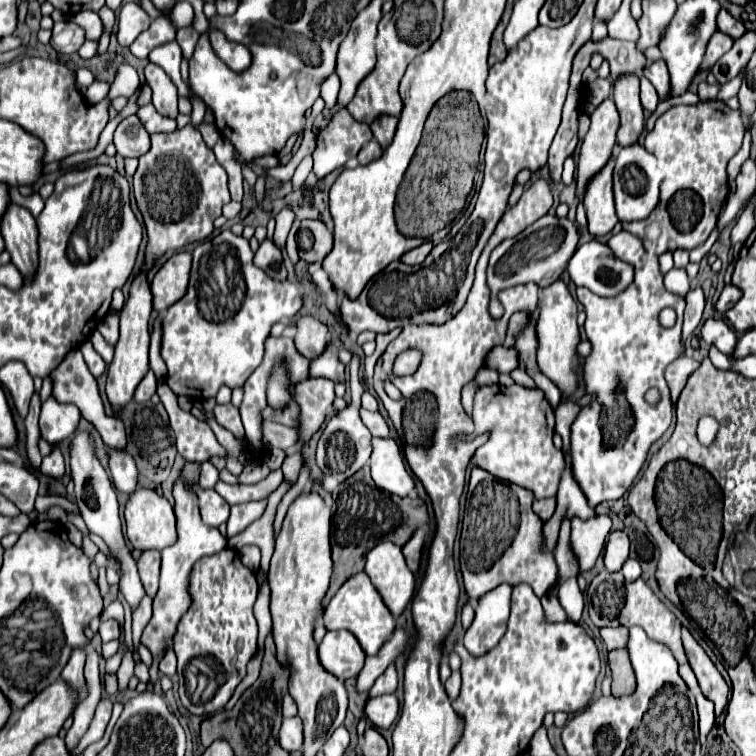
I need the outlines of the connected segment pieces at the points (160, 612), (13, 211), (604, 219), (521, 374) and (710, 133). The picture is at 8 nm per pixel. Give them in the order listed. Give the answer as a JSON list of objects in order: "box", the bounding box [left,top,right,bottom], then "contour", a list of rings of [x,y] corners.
[{"box":[141,474,227,656],"contour":[[[179,474],[175,484],[173,484],[173,498],[175,498],[175,516],[177,516],[179,540],[175,546],[169,546],[161,552],[161,556],[163,556],[161,580],[159,580],[159,592],[153,598],[153,618],[149,620],[149,624],[145,626],[143,636],[141,636],[141,644],[147,646],[153,656],[163,656],[167,650],[171,650],[175,628],[177,628],[181,616],[193,604],[193,598],[189,592],[189,578],[191,578],[191,568],[195,566],[195,562],[201,560],[203,556],[217,554],[227,546],[227,538],[221,536],[221,532],[217,528],[205,526],[201,522],[199,500],[197,500],[197,484],[191,486]]]},{"box":[3,204,37,280],"contour":[[[11,204],[3,216],[3,238],[5,250],[11,254],[13,264],[27,280],[35,278],[37,272],[37,222],[31,212],[19,204]]]},{"box":[583,158,619,236],"contour":[[[613,158],[603,168],[603,172],[599,172],[589,182],[585,198],[583,198],[591,236],[605,236],[605,234],[609,234],[613,230],[613,226],[619,222],[617,216],[615,216],[615,206],[613,206],[611,172],[613,172]]]},{"box":[511,367,536,388],"contour":[[[520,367],[511,372],[511,377],[517,384],[521,384],[522,386],[525,386],[527,388],[536,387],[534,380],[525,372],[525,370]]]},{"box":[623,100,743,254],"contour":[[[721,100],[711,102],[699,102],[693,106],[681,104],[669,108],[665,114],[661,114],[655,122],[655,128],[645,136],[645,150],[657,156],[661,168],[663,168],[663,182],[661,182],[661,200],[657,208],[651,212],[649,218],[639,222],[623,222],[623,230],[639,236],[645,244],[645,250],[651,254],[663,254],[663,252],[675,252],[675,250],[687,250],[701,246],[709,234],[713,232],[717,224],[717,214],[727,198],[727,162],[737,154],[743,142],[743,120],[737,110],[731,110]]]}]

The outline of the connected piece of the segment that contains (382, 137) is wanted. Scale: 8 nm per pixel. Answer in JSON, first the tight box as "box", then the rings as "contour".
{"box":[371,116,399,150],"contour":[[[379,116],[373,124],[371,124],[371,130],[373,130],[373,136],[375,140],[381,144],[381,148],[385,150],[387,144],[391,144],[393,136],[395,136],[395,130],[397,130],[397,124],[399,120],[395,116]]]}

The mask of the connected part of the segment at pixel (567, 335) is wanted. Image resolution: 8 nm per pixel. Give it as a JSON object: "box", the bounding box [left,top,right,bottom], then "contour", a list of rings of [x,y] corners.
{"box":[537,280,581,400],"contour":[[[561,280],[553,282],[539,296],[537,336],[539,336],[539,350],[537,350],[539,368],[561,390],[563,400],[569,400],[569,396],[581,384],[581,362],[577,354],[577,344],[581,342],[581,334],[577,326],[577,302]]]}

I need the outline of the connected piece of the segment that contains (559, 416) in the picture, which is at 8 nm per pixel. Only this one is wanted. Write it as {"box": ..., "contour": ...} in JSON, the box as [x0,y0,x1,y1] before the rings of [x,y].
{"box":[554,402,581,453],"contour":[[[562,402],[554,411],[555,414],[555,432],[558,433],[563,440],[563,453],[567,453],[570,449],[570,428],[581,406],[573,402]]]}

